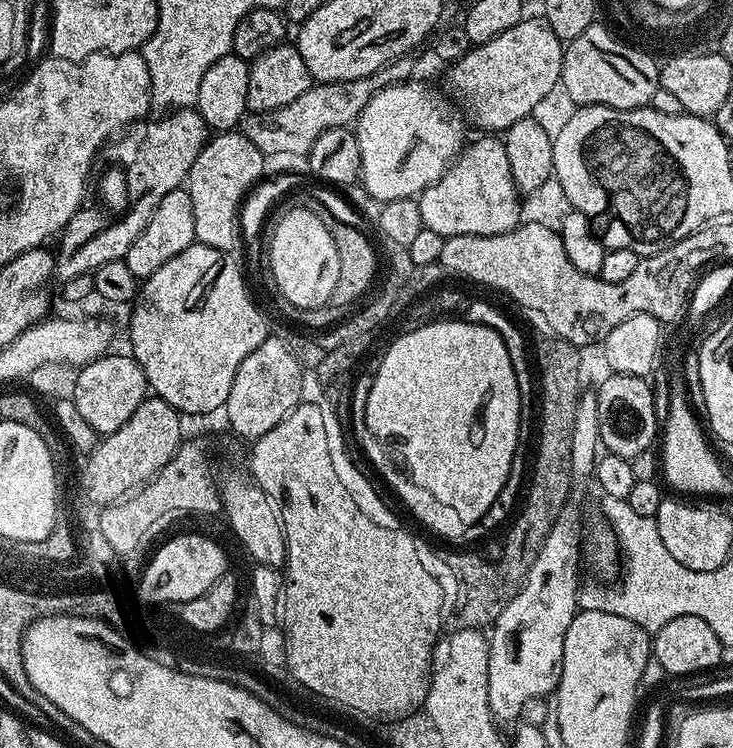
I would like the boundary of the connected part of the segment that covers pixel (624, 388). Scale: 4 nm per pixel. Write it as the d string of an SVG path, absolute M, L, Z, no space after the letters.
M608 374L595 389L598 398L598 430L600 444L611 455L627 460L634 459L642 450L652 448L658 440L658 416L656 420L656 396L649 381L643 376Z

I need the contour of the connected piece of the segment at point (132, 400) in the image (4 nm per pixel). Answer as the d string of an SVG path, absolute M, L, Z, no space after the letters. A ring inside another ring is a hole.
M128 354L99 356L94 362L79 369L76 376L77 384L74 386L72 400L77 404L79 413L86 418L86 422L99 434L118 430L118 426L128 421L130 414L138 410L138 406L150 392L142 366L138 366L138 362Z

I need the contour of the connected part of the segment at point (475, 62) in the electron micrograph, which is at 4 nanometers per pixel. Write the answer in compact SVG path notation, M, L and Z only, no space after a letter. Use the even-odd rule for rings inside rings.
M543 18L522 19L514 26L510 26L510 30L498 34L498 38L490 38L490 42L475 45L461 60L451 65L449 72L452 73L449 74L448 80L452 83L453 90L456 91L455 99L462 105L471 123L473 120L478 127L488 128L484 130L492 134L503 133L505 128L514 126L514 122L533 115L537 111L535 108L555 88L557 91L561 83L560 75L565 47L565 41L560 40L558 34L554 34L554 30L550 30L547 20Z

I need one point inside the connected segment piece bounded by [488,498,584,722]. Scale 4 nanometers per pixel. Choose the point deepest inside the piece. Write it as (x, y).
(525, 643)

